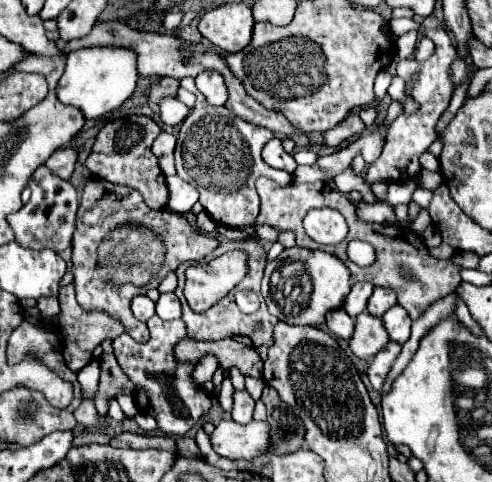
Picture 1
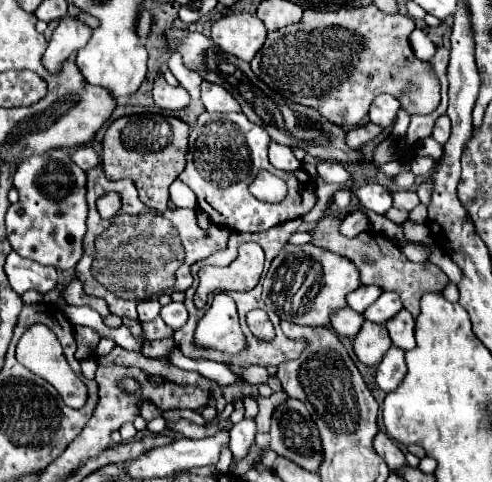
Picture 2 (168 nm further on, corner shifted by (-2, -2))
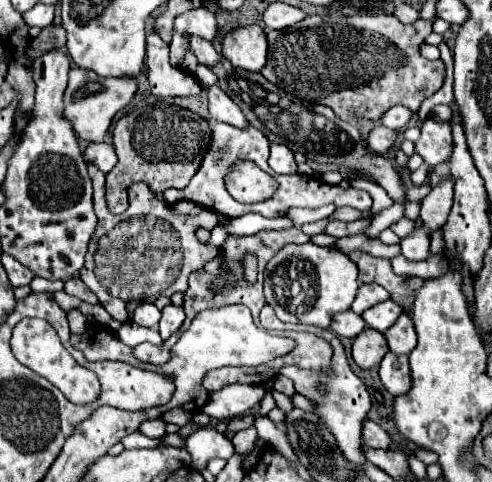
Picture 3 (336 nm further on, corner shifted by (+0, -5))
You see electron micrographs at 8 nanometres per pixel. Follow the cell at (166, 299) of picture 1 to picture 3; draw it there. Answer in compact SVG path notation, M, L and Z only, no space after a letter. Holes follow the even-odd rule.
M173 304L165 306L165 308L161 310L161 320L159 320L159 334L161 334L161 338L167 340L173 332L177 332L179 326L183 324L183 320L185 320L183 308L173 306Z

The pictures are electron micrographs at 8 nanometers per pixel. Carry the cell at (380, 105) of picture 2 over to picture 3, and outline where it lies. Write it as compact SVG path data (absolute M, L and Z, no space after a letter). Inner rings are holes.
M393 106L387 110L387 114L381 118L381 124L387 126L387 128L393 128L393 130L401 130L409 124L411 120L411 112L405 108L405 106Z

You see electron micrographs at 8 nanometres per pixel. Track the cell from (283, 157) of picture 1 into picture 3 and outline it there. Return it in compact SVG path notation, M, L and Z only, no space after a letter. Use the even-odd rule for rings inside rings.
M271 144L269 166L277 174L293 174L293 172L297 172L297 164L295 164L293 152L283 144Z

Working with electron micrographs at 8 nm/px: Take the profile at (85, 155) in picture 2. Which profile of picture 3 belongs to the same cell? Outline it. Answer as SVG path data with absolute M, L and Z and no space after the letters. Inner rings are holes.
M101 142L101 144L89 144L83 156L85 156L87 162L93 162L93 164L95 164L101 172L105 172L105 174L117 164L115 150L113 150L113 146L107 144L107 142Z

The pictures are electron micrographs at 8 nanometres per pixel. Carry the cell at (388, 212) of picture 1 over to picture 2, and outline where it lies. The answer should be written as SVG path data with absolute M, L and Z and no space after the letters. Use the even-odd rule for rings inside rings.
M353 211L353 213L349 213L349 215L341 221L339 233L345 235L345 237L357 237L367 225L369 225L367 217L365 217L361 211Z

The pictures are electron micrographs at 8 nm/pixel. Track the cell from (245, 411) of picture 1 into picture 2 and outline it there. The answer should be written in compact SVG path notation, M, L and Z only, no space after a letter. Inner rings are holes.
M243 419L241 423L231 427L231 431L229 431L229 447L231 447L235 463L239 459L247 457L253 445L255 445L255 421L253 419Z

